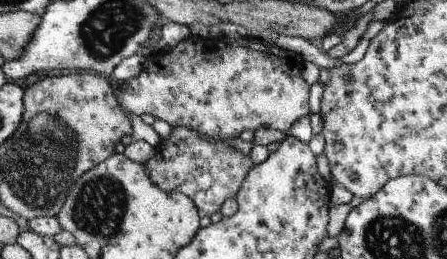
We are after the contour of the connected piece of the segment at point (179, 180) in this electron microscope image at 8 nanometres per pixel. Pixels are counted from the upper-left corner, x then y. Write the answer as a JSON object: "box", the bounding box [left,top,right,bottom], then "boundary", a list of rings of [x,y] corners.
{"box":[143,126,253,218],"boundary":[[[173,126],[166,139],[154,147],[154,155],[143,165],[149,180],[162,191],[177,191],[195,205],[199,218],[219,212],[221,205],[238,193],[243,179],[253,166],[250,156],[229,145],[230,139],[200,137],[186,126]]]}

